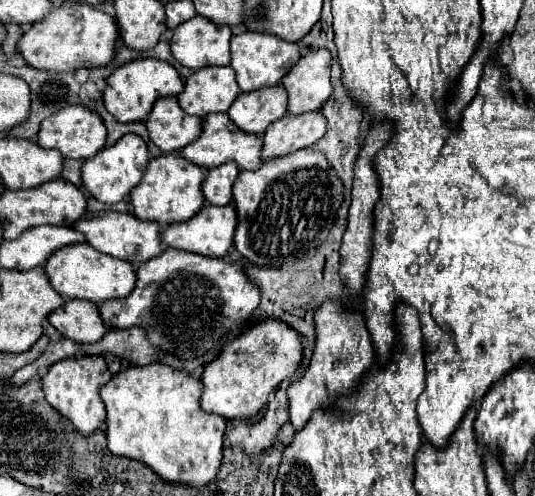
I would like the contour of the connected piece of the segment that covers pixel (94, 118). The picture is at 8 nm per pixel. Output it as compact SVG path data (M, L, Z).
M66 106L58 112L54 112L50 118L46 118L40 124L38 144L42 148L54 148L62 152L64 158L92 158L96 152L100 152L106 144L106 126L98 114L92 110L86 110L84 106Z

